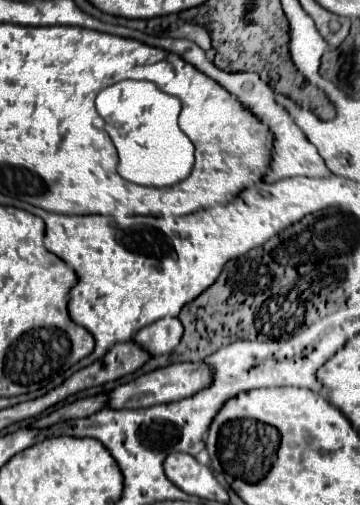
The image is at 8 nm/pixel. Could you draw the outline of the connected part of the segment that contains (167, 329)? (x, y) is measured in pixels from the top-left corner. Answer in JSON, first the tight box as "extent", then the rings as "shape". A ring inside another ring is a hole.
{"extent":[136,317,184,355],"shape":[[[164,317],[136,333],[136,343],[144,345],[148,353],[152,355],[162,355],[162,353],[172,353],[174,347],[180,343],[180,337],[184,333],[182,323],[176,317]]]}

